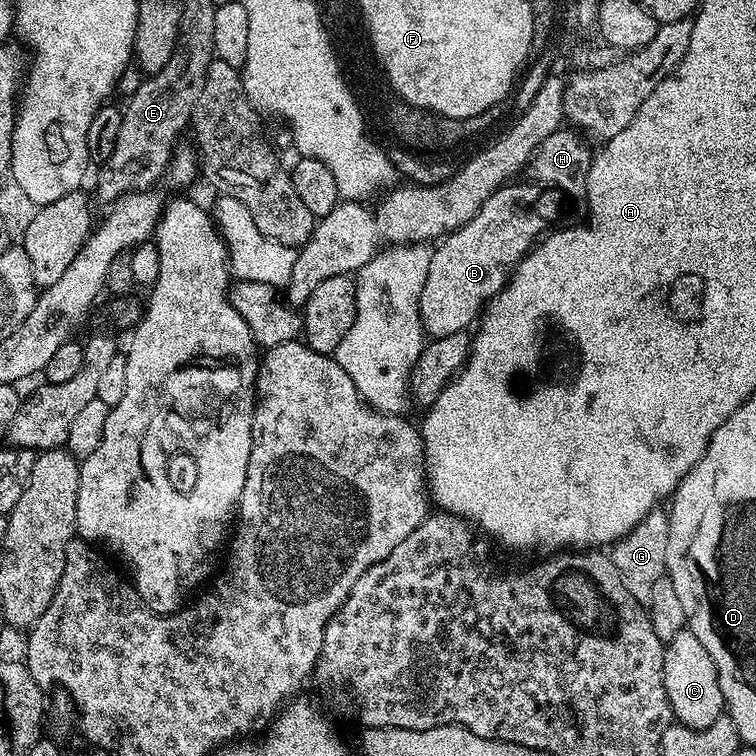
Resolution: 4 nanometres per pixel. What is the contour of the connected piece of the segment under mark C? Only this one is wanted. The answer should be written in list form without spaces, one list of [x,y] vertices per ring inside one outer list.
[[[691,630],[674,634],[664,649],[662,678],[666,682],[666,698],[670,698],[675,723],[685,724],[687,728],[714,726],[719,716],[725,715],[722,690],[718,686],[718,674],[706,646]]]

